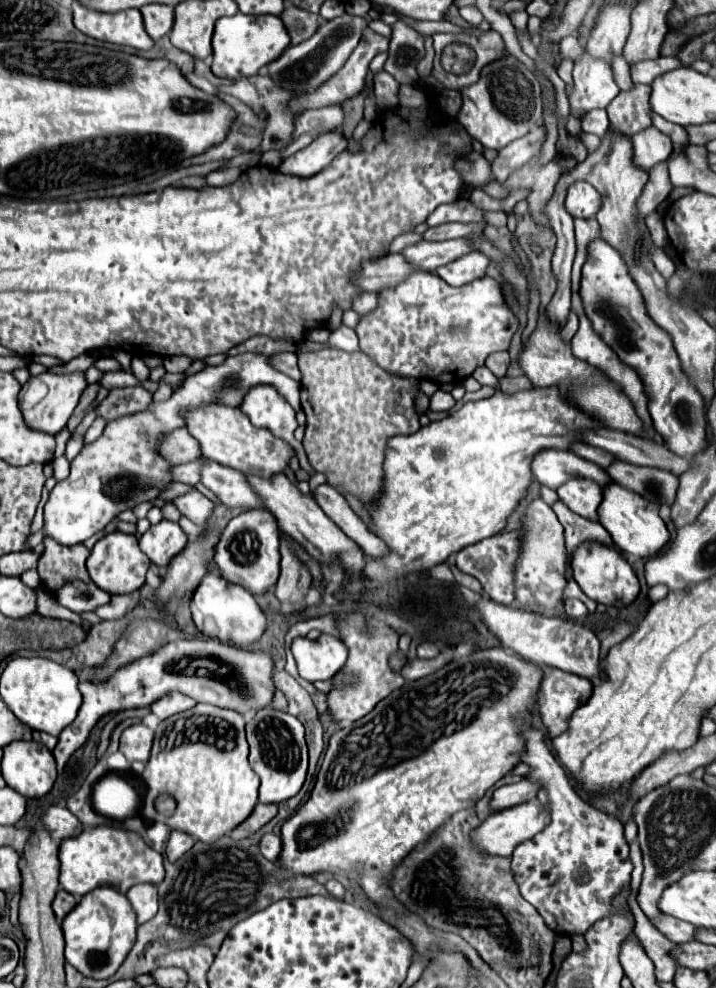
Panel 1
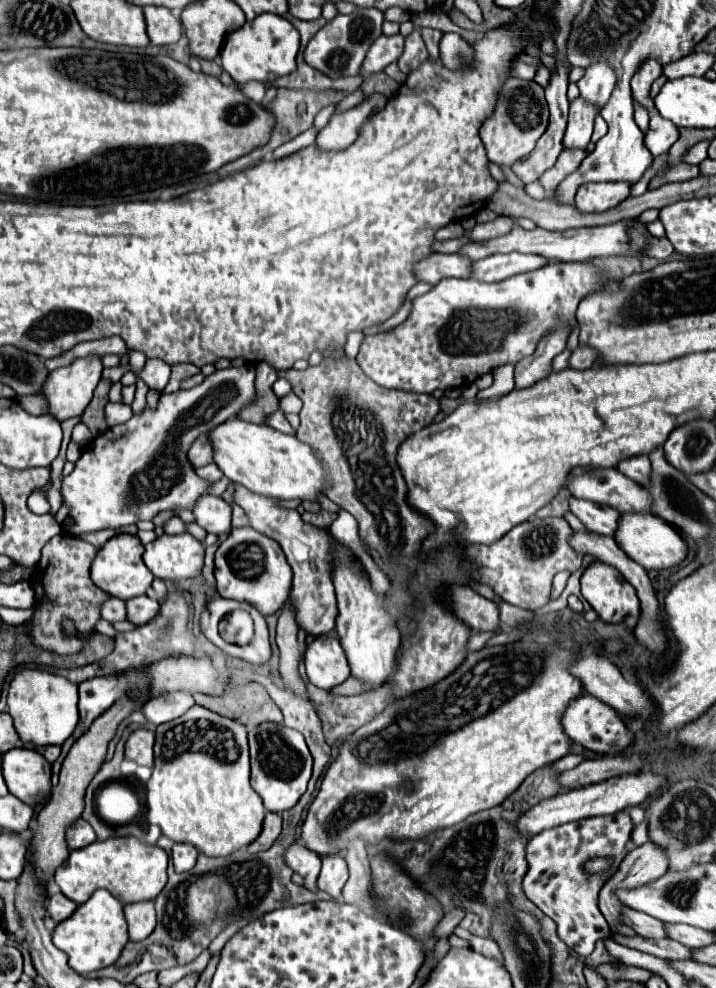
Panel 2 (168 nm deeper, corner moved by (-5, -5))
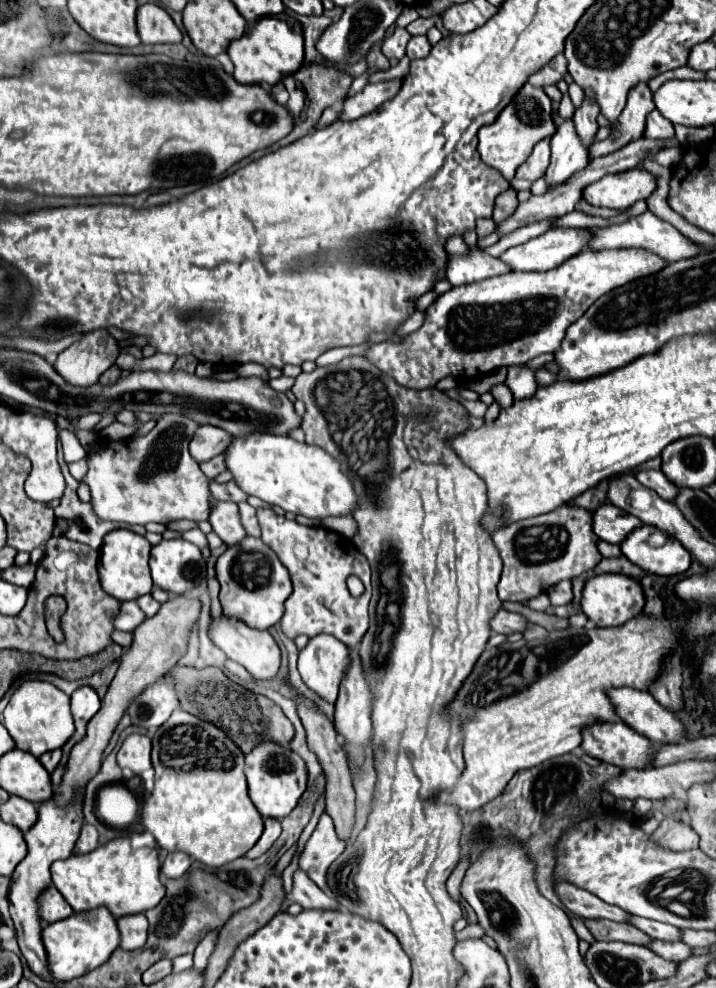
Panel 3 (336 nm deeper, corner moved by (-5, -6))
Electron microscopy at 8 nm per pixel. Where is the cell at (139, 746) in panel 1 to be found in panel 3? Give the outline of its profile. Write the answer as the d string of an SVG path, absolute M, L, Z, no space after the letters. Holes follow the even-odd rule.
M130 734L118 750L118 764L130 769L141 778L144 789L151 793L154 787L155 771L151 761L152 740L144 734Z

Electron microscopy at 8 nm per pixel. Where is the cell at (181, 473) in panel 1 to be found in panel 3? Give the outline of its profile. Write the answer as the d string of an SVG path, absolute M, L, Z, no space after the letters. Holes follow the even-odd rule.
M220 454L220 456L216 456L216 458L208 460L208 462L202 462L202 464L200 464L200 470L202 470L208 478L216 478L220 472L224 472L224 470L226 470L224 456Z

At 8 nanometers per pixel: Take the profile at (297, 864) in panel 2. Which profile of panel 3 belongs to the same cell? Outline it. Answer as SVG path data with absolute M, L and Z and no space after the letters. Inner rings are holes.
M296 870L294 872L294 890L288 896L288 902L298 902L302 904L302 908L318 908L318 910L334 910L338 908L338 904L328 898L310 878L304 870Z

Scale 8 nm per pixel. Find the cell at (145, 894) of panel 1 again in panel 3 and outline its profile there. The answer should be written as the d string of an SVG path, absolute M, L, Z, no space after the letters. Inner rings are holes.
M130 914L118 918L118 928L120 928L120 948L124 950L136 950L146 944L146 934L148 934L148 920L144 914Z

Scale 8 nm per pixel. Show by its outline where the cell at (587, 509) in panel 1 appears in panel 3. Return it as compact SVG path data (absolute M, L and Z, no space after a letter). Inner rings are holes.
M602 504L592 514L592 522L594 522L594 534L610 544L620 544L634 528L642 524L636 516L620 512L620 508L612 504Z

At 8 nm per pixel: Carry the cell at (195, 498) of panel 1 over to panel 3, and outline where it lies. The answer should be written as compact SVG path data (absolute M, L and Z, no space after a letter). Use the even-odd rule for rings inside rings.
M216 502L216 506L210 512L208 522L212 524L212 530L224 540L226 546L238 544L246 536L240 524L238 506L234 502Z

